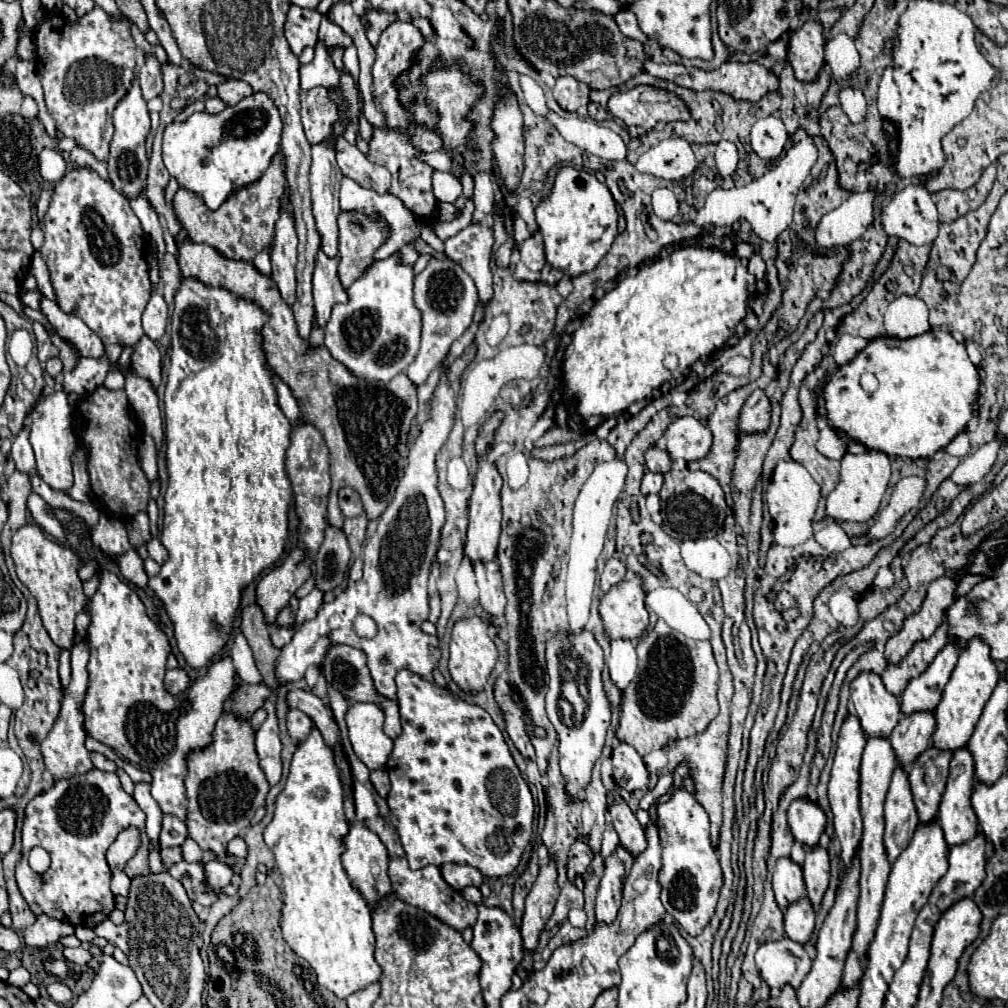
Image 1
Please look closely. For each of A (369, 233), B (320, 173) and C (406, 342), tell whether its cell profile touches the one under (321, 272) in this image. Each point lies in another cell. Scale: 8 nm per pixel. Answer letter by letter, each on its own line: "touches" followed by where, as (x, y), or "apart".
A: touches (337, 274)
B: touches (326, 255)
C: touches (335, 304)

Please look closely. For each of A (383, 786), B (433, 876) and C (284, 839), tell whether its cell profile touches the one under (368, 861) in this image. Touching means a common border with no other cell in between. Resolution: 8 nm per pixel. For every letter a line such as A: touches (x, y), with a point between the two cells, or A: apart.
A: apart
B: touches (389, 877)
C: touches (347, 874)

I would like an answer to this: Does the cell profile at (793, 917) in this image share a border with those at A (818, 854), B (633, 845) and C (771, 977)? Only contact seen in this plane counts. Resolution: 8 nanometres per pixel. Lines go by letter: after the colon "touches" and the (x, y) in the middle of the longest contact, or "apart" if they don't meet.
A: touches (810, 902)
B: apart
C: touches (795, 940)

